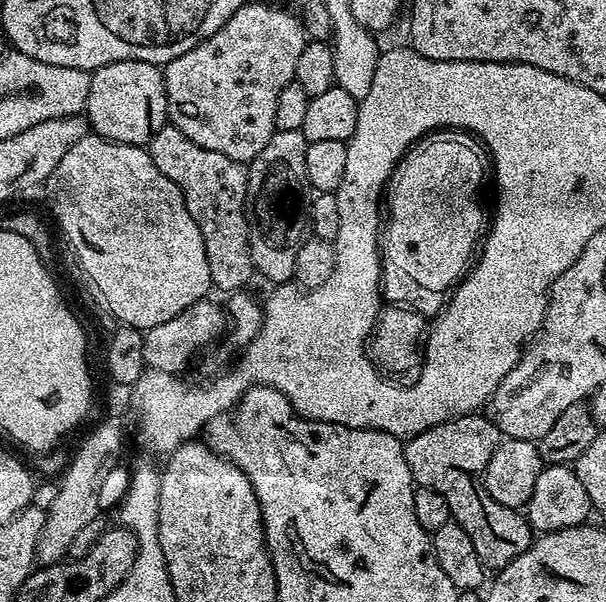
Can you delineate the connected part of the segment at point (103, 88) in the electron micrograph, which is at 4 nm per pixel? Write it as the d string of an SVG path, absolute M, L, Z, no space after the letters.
M119 60L92 72L86 119L91 131L113 144L147 145L152 135L169 123L164 73L145 60Z

